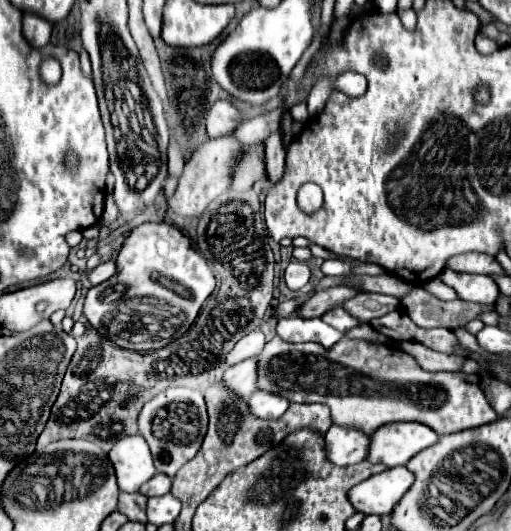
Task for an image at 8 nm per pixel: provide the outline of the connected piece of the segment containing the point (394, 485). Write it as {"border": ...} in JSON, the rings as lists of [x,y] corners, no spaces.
{"border":[[[405,466],[387,468],[381,474],[355,484],[347,494],[353,508],[361,514],[391,514],[403,492],[413,484],[413,474]]]}

